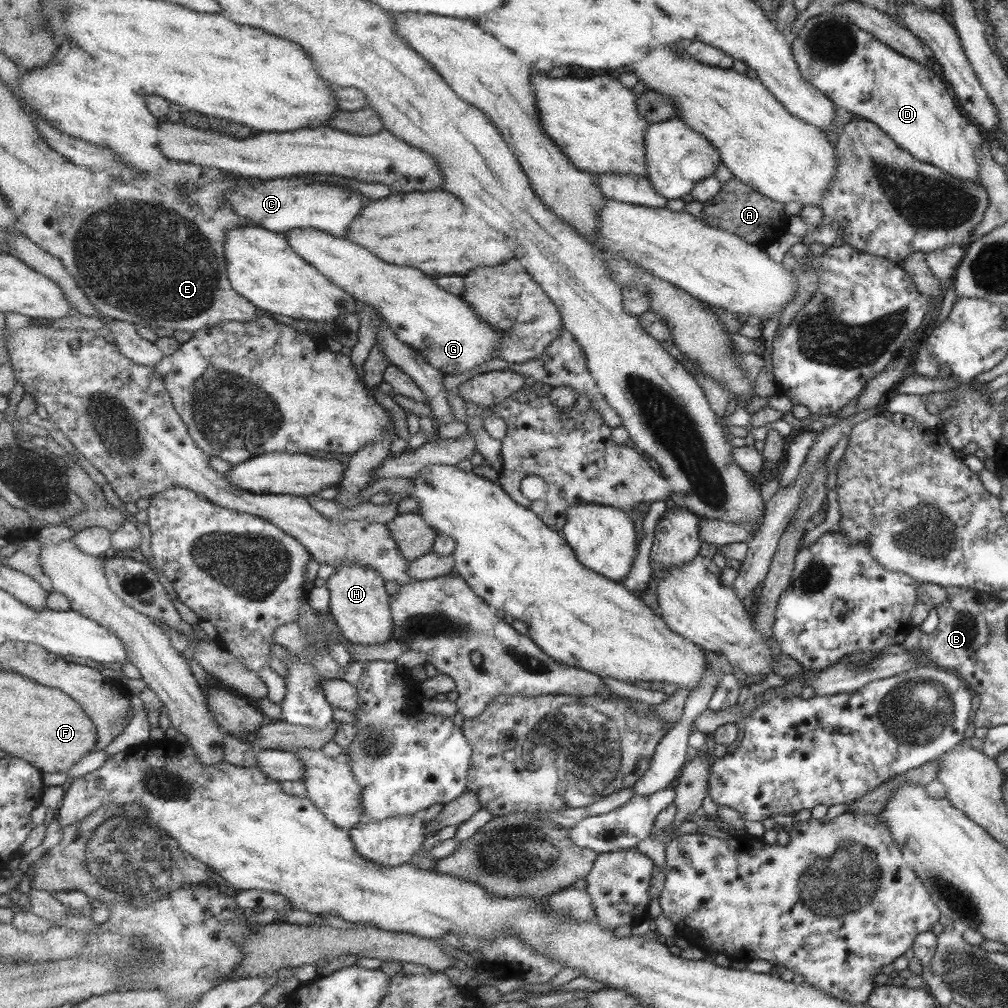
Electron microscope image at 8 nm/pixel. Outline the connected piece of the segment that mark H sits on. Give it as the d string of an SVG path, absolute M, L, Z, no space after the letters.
M357 563L339 565L335 569L326 585L332 595L332 614L343 636L349 642L371 646L391 640L395 624L392 599L385 588L384 576L377 569Z

